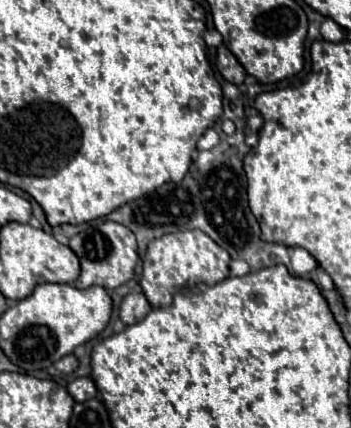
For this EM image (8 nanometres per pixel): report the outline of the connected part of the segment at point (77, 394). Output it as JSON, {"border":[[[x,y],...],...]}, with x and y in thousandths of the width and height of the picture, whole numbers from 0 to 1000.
{"border":[[[217,883],[188,902],[188,911],[217,939],[239,939],[279,925],[279,911],[256,883]]]}

